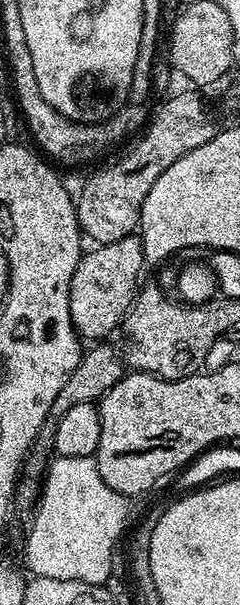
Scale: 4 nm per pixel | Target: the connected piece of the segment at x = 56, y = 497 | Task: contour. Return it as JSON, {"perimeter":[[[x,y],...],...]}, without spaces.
{"perimeter":[[[93,455],[88,457],[64,457],[49,460],[44,482],[33,512],[34,520],[30,523],[30,532],[26,535],[26,563],[30,566],[29,574],[40,577],[56,577],[60,581],[84,581],[95,585],[109,584],[110,570],[114,567],[114,550],[118,547],[118,538],[126,527],[127,496],[116,493],[100,477],[98,460]]]}

